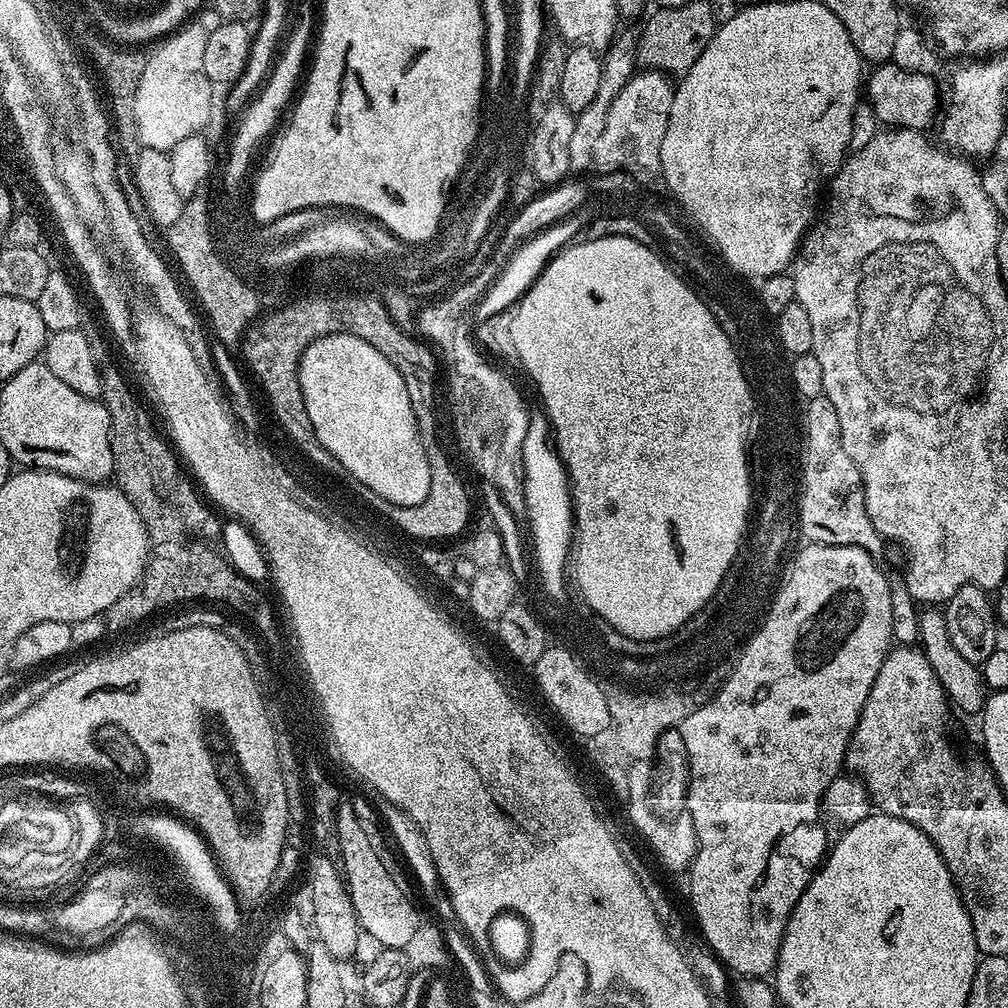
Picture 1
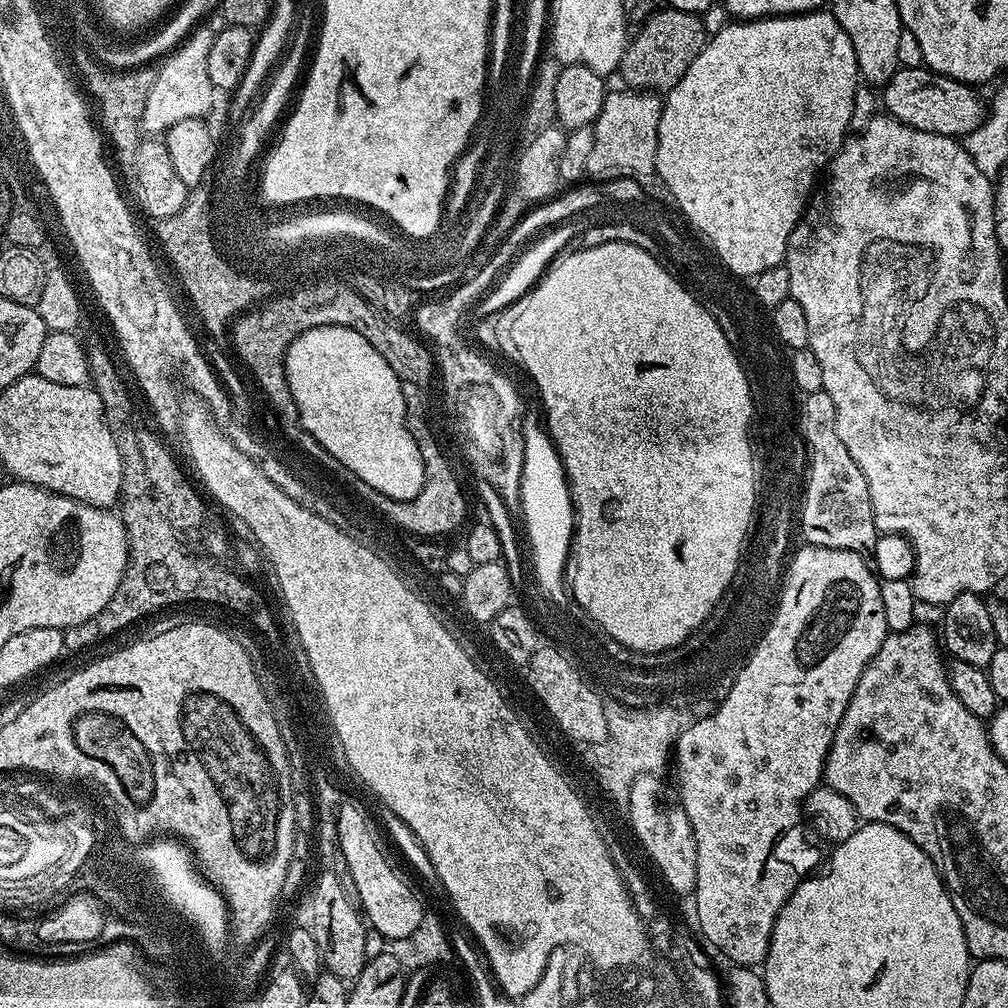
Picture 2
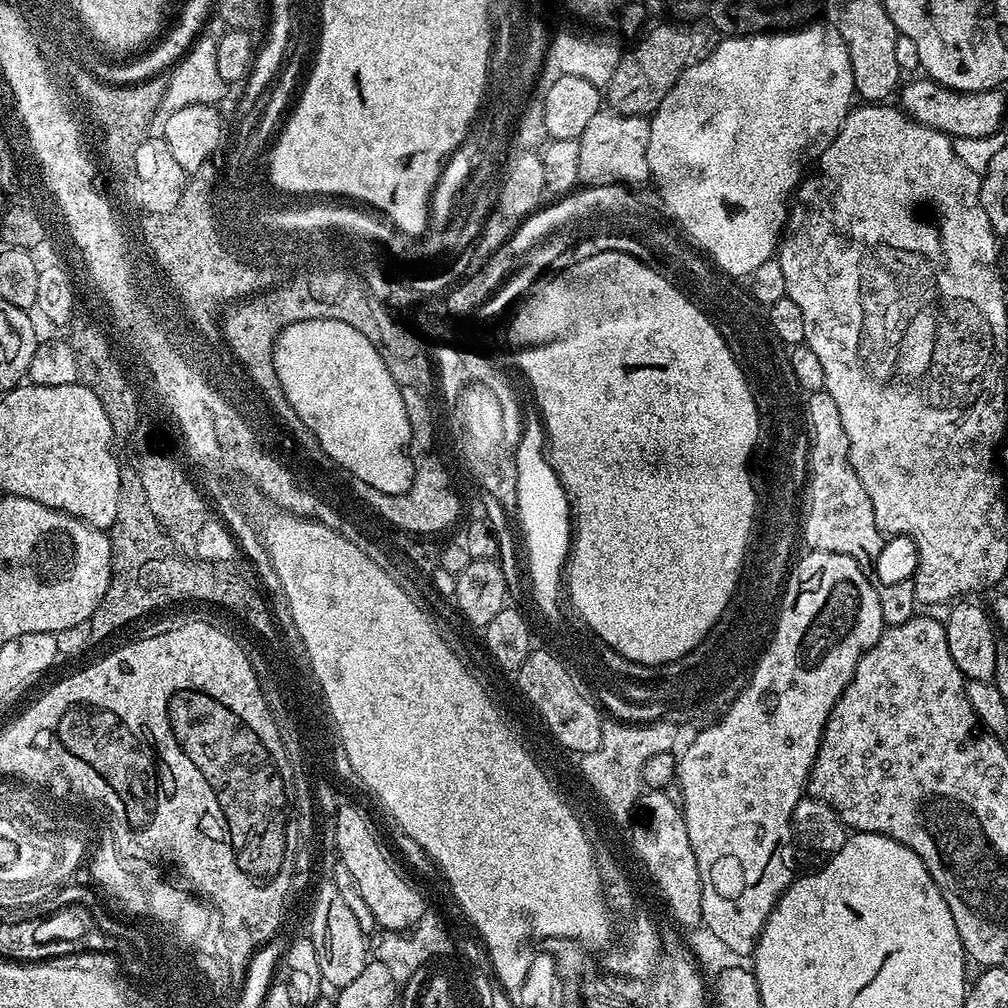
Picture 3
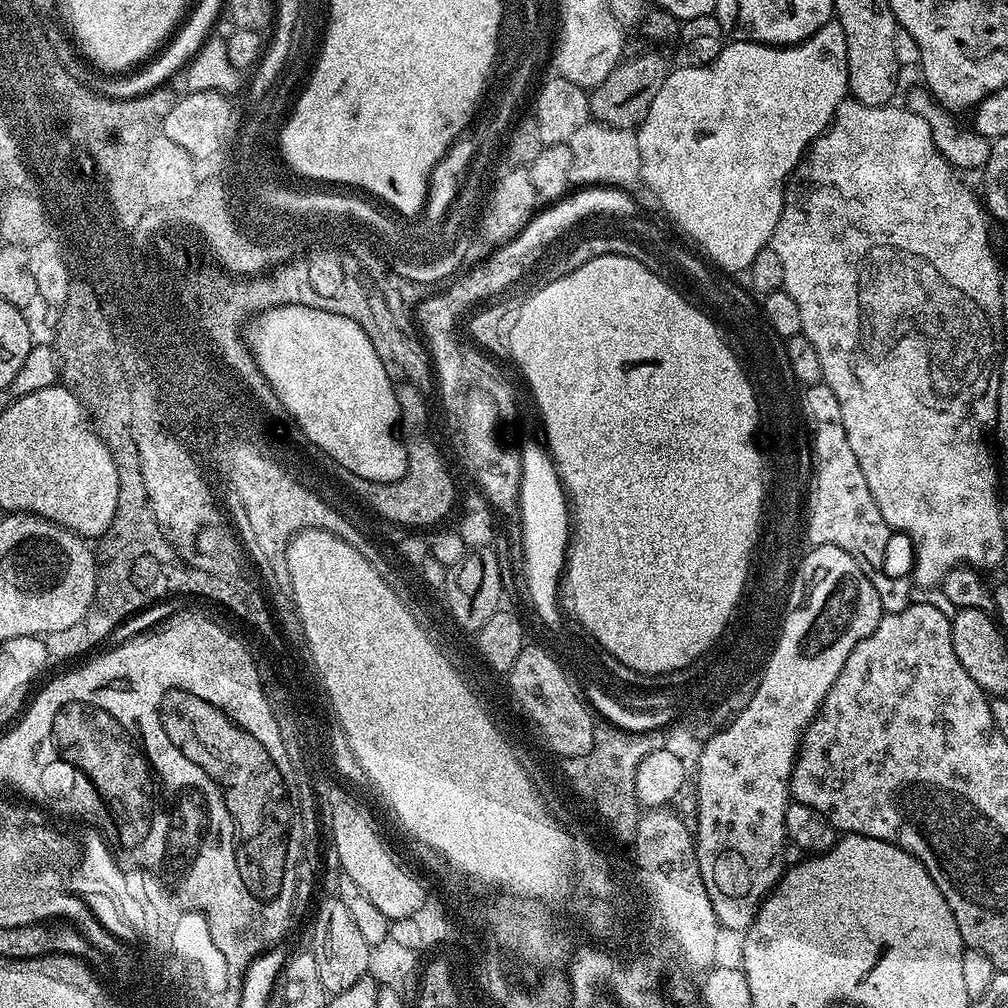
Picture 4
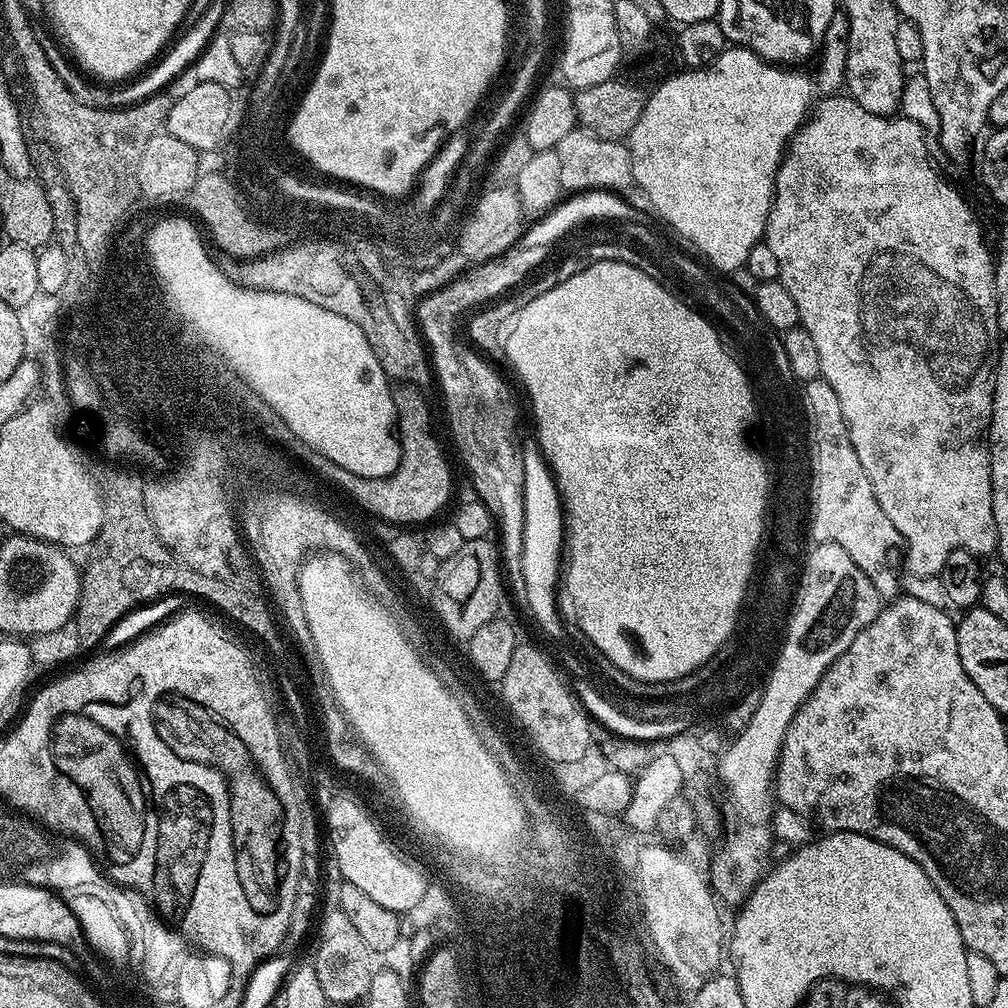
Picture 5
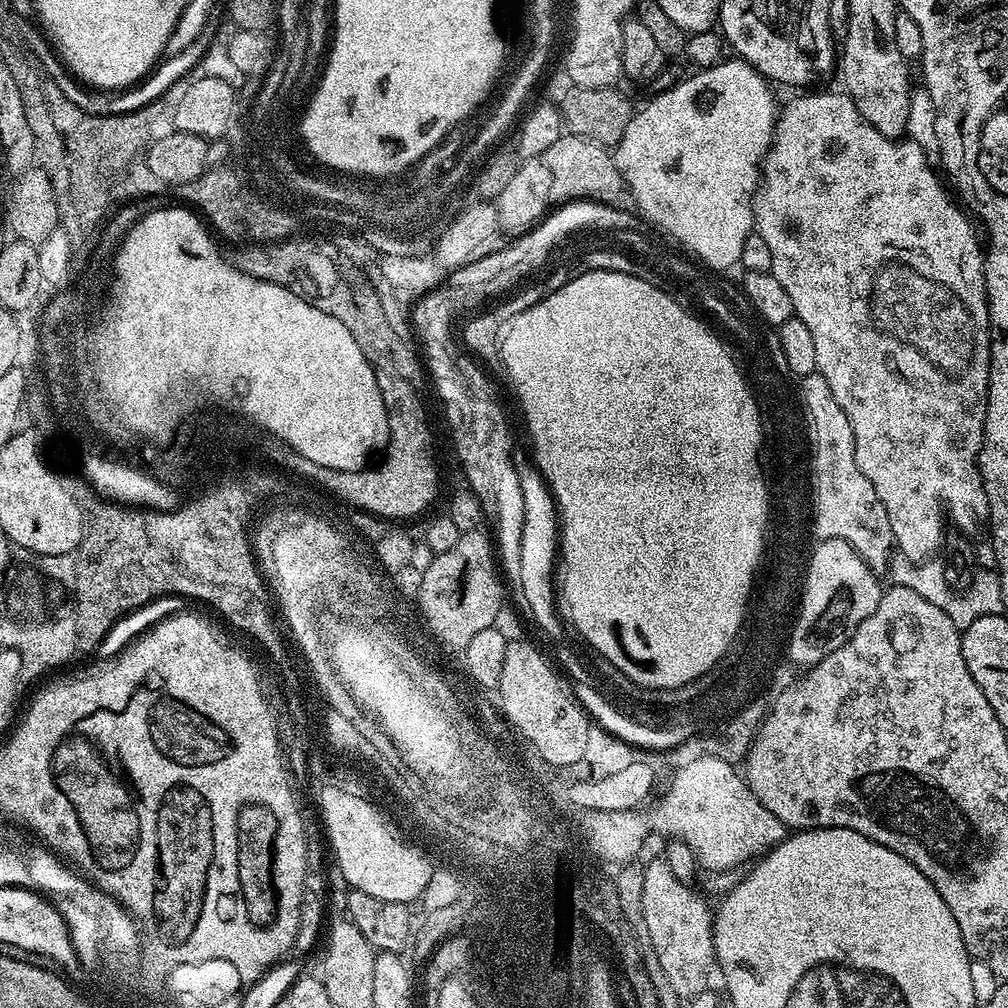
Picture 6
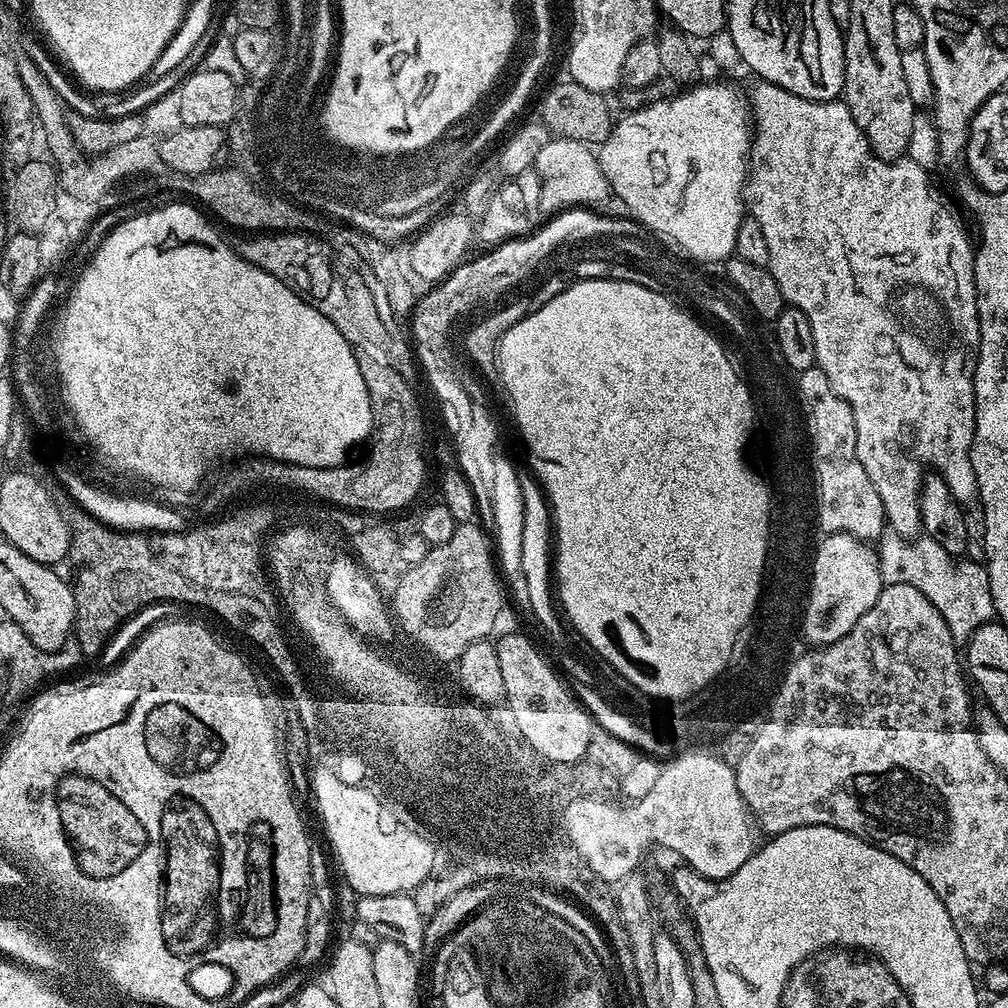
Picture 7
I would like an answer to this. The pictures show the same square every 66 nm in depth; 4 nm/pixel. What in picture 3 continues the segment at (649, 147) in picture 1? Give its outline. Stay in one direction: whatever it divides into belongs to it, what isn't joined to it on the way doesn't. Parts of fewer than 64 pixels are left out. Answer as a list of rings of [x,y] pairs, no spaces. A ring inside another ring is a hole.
[[[602,110],[590,118],[582,130],[578,146],[578,178],[587,186],[591,181],[641,180],[645,173],[644,145],[648,120],[642,116],[623,116],[621,112]]]

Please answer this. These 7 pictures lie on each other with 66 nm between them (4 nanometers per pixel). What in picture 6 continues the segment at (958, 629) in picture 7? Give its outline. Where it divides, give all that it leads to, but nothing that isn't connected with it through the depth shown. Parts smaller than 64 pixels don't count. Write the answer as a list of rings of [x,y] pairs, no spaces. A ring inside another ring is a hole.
[[[898,558],[889,565],[888,576],[891,577],[892,584],[906,586],[907,589],[914,590],[916,594],[921,594],[922,598],[926,598],[934,606],[946,611],[950,620],[961,632],[968,629],[970,623],[977,618],[1001,616],[1006,610],[1006,606],[1002,602],[1000,576],[992,568],[989,570],[979,569],[972,577],[971,584],[964,593],[956,593],[949,586],[949,583],[946,582],[943,563],[938,560],[927,560],[916,565],[913,561]]]

